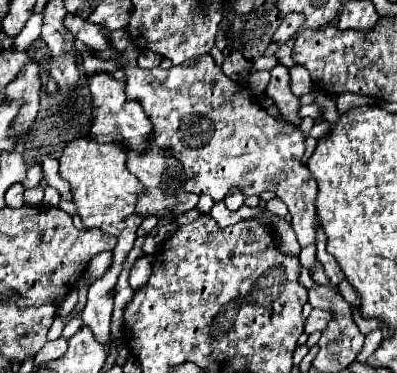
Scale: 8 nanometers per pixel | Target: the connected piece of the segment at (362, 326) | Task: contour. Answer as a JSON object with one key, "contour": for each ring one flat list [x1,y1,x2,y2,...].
{"contour":[[359,310,355,312,355,318,353,318,353,320,355,320,355,324,359,326,359,330,361,330,363,334,369,334,371,330,377,330,377,328,379,328,379,322,377,322,377,320,367,320,367,318,363,318,363,316,359,314]]}

